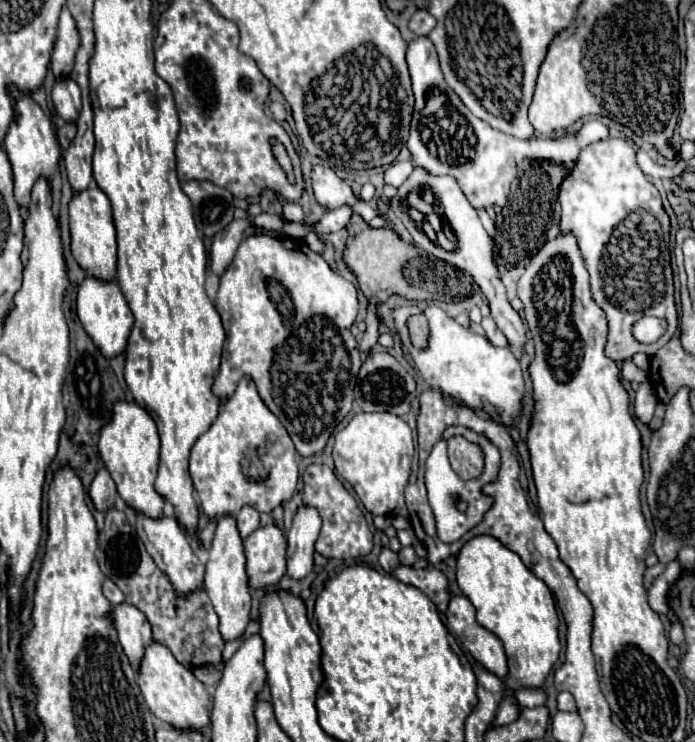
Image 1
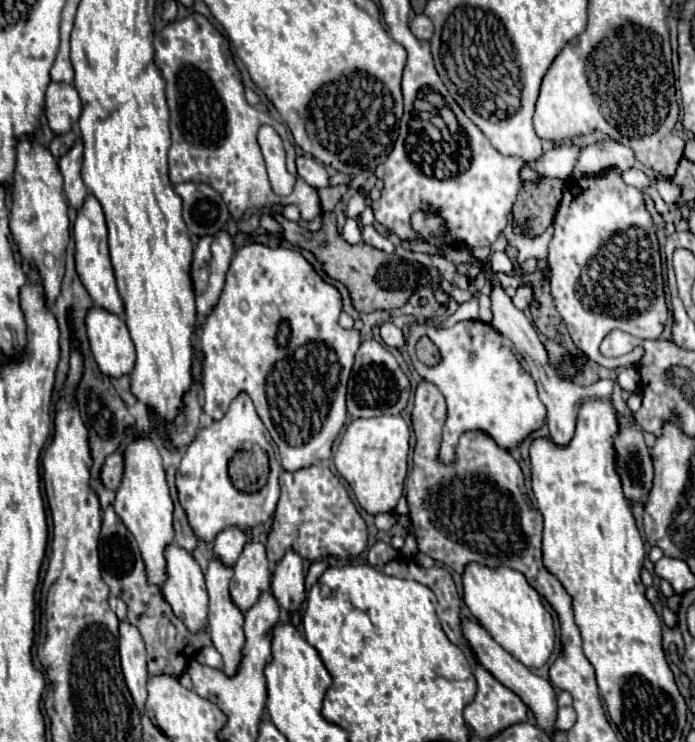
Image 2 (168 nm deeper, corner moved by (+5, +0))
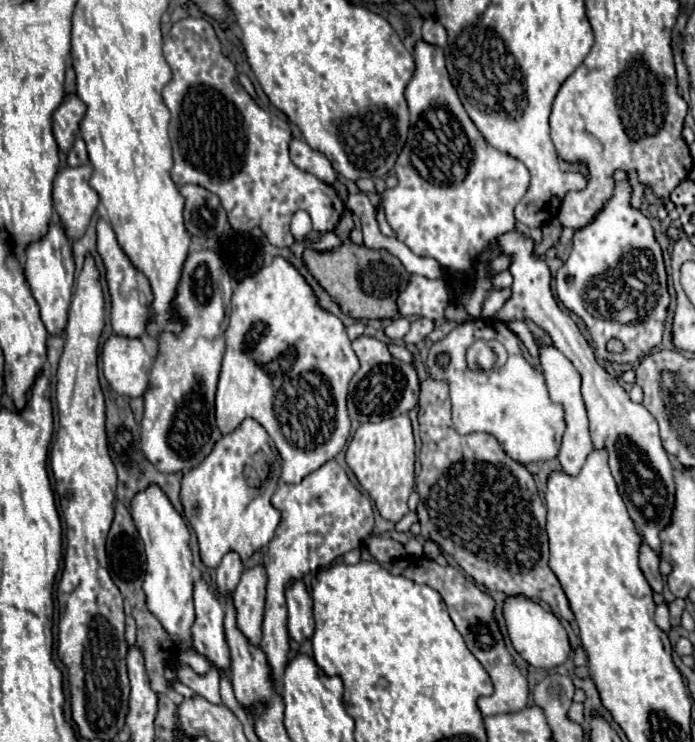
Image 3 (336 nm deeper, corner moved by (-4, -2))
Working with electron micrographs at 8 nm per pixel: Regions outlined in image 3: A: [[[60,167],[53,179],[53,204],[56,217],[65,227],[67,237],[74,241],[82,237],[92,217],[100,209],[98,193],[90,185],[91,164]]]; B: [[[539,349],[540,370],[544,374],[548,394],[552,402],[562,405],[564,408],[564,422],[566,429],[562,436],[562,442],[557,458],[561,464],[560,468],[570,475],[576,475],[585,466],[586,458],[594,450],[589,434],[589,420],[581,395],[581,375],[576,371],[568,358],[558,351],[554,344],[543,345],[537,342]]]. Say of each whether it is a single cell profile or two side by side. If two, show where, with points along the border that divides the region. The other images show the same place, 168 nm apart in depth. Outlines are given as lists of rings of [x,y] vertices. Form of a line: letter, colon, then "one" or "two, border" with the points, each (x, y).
A: one
B: one

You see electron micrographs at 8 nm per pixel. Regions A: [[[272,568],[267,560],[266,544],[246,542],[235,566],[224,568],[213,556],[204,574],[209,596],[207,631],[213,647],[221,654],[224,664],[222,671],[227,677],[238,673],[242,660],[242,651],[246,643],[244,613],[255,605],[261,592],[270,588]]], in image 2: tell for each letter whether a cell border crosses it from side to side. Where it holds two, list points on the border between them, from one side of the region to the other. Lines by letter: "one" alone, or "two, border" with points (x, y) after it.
A: two, border (232, 568), (228, 591), (232, 602), (243, 614)

